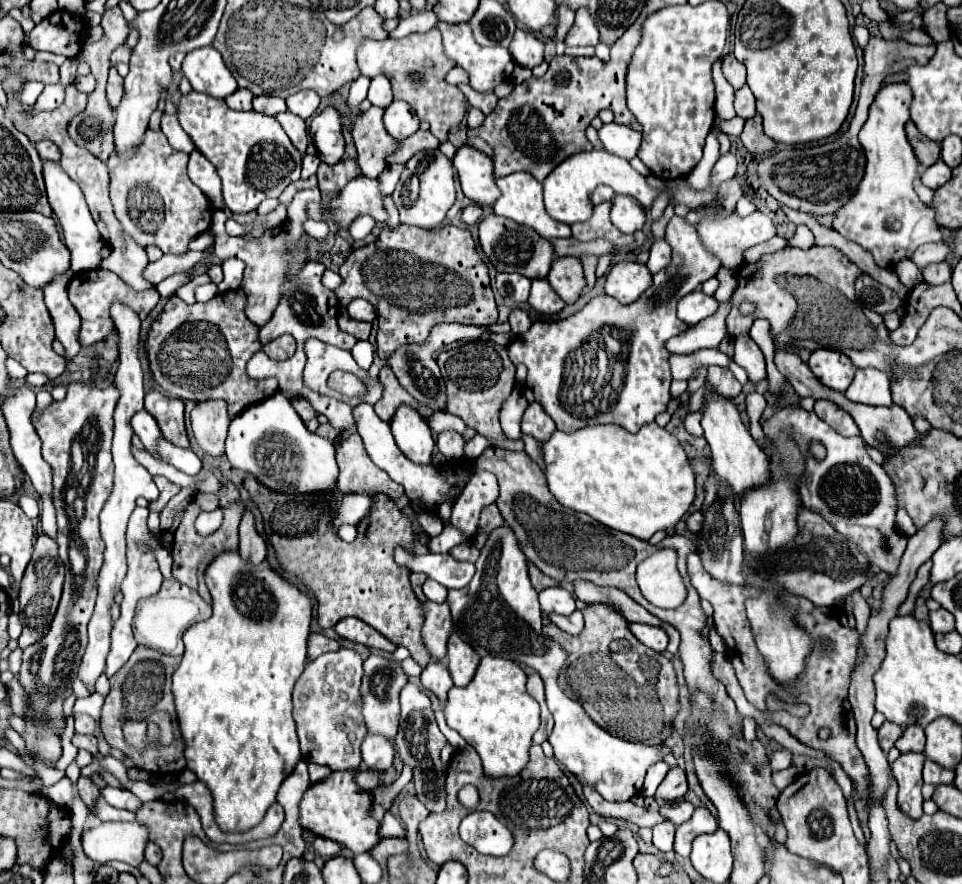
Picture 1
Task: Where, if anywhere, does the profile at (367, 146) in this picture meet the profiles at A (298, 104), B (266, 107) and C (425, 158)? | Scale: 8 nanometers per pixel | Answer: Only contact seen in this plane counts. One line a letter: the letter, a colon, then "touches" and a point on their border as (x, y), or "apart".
A: apart
B: apart
C: apart

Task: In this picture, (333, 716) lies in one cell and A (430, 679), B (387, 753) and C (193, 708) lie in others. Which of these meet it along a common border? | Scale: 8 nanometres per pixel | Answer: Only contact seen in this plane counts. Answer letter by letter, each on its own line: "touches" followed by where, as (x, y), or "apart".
A: apart
B: touches (360, 750)
C: touches (292, 713)

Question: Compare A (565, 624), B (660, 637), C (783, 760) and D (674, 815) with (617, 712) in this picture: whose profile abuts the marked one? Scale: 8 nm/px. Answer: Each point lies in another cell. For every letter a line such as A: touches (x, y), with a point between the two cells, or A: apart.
A: touches (568, 632)
B: touches (641, 641)
C: apart
D: apart

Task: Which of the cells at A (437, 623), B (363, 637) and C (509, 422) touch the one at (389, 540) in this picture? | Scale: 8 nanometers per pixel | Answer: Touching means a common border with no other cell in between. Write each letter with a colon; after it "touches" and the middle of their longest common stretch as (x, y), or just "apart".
A: touches (420, 632)
B: touches (370, 625)
C: apart

